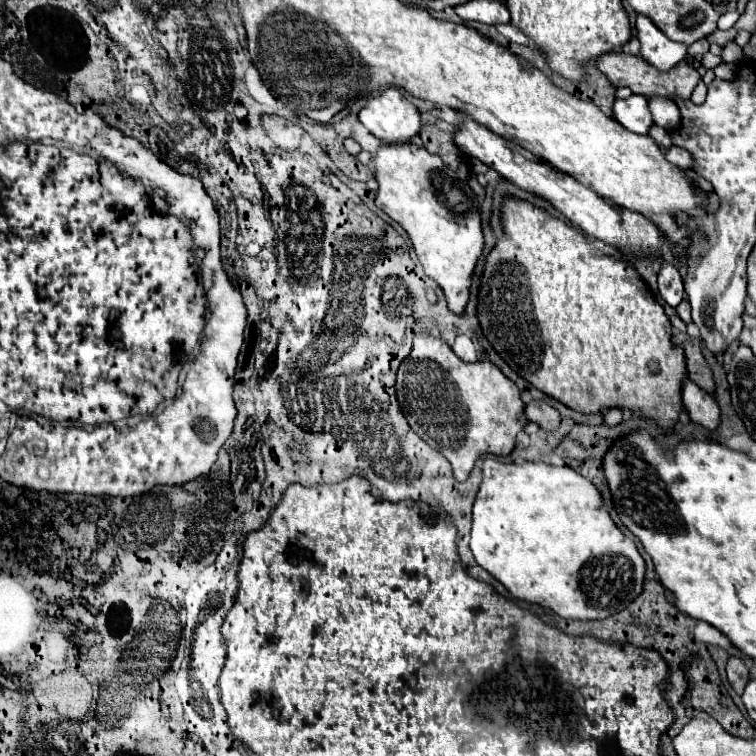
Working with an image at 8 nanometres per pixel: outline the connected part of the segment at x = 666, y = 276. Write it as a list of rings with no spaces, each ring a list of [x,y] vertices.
[[[662,265],[658,271],[658,291],[670,307],[676,307],[684,299],[684,283],[676,265]]]

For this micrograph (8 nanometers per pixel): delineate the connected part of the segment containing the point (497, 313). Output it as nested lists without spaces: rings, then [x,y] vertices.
[[[514,195],[504,197],[502,209],[500,209],[500,223],[502,223],[504,235],[496,241],[494,249],[490,251],[490,255],[486,259],[486,267],[484,267],[484,273],[480,277],[480,287],[478,287],[480,329],[488,337],[488,341],[494,345],[494,349],[500,353],[500,357],[520,377],[530,381],[536,389],[544,391],[546,395],[558,399],[560,403],[564,403],[576,411],[596,413],[604,407],[630,407],[630,409],[640,409],[644,413],[644,417],[656,419],[660,423],[660,427],[664,427],[664,429],[672,427],[678,419],[678,413],[682,411],[680,389],[682,389],[682,377],[686,375],[686,359],[684,359],[684,353],[672,345],[672,341],[670,341],[672,339],[672,325],[670,325],[664,309],[654,299],[648,285],[638,275],[638,271],[628,261],[624,261],[616,255],[606,255],[600,249],[596,249],[594,245],[590,245],[586,241],[586,237],[578,229],[568,225],[566,221],[560,221],[560,219],[552,217],[548,211],[544,211],[528,201],[516,199]]]

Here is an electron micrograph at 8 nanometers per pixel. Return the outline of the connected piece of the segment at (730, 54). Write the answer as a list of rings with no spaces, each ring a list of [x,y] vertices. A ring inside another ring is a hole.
[[[730,41],[730,43],[724,47],[724,51],[722,51],[722,59],[724,59],[726,63],[738,63],[740,57],[742,57],[742,49],[740,49],[734,41]]]

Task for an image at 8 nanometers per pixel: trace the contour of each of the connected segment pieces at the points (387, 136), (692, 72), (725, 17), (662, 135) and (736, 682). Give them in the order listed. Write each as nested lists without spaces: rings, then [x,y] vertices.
[[[388,87],[378,97],[372,97],[358,113],[358,119],[384,143],[410,141],[410,137],[418,135],[418,129],[422,127],[418,109],[402,97],[396,87]]]
[[[606,53],[598,59],[598,69],[612,81],[612,85],[616,87],[630,87],[632,93],[640,93],[646,97],[666,97],[666,99],[690,99],[694,87],[700,83],[702,75],[684,59],[680,61],[676,67],[672,67],[670,71],[658,71],[654,69],[648,61],[634,57],[634,55],[626,55],[626,53]]]
[[[728,11],[722,14],[718,20],[718,28],[721,30],[729,30],[738,21],[740,14],[735,11]]]
[[[654,125],[652,129],[650,129],[650,137],[654,137],[656,139],[656,143],[666,151],[666,149],[670,149],[672,147],[672,139],[670,139],[670,133],[666,133],[664,129],[658,129],[658,125]]]
[[[730,657],[728,659],[728,665],[726,665],[726,673],[728,673],[728,681],[732,685],[732,689],[740,695],[746,687],[746,683],[750,681],[750,675],[748,675],[748,669],[744,667],[742,659],[740,657]]]

